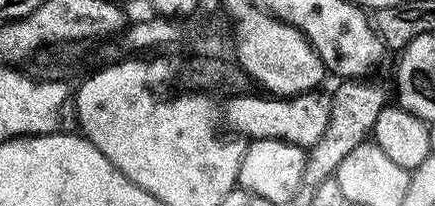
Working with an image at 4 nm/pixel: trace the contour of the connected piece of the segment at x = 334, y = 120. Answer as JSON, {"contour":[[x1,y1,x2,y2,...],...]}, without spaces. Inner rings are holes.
{"contour":[[364,78,346,79,338,82,337,92,332,92,333,109,331,121,327,125,327,133,319,137,314,147,308,148,305,161,305,183,316,185,329,176,336,176,337,166,360,143,366,142,373,134,375,121,379,121,379,113,387,105,385,91,377,83,365,83]]}

